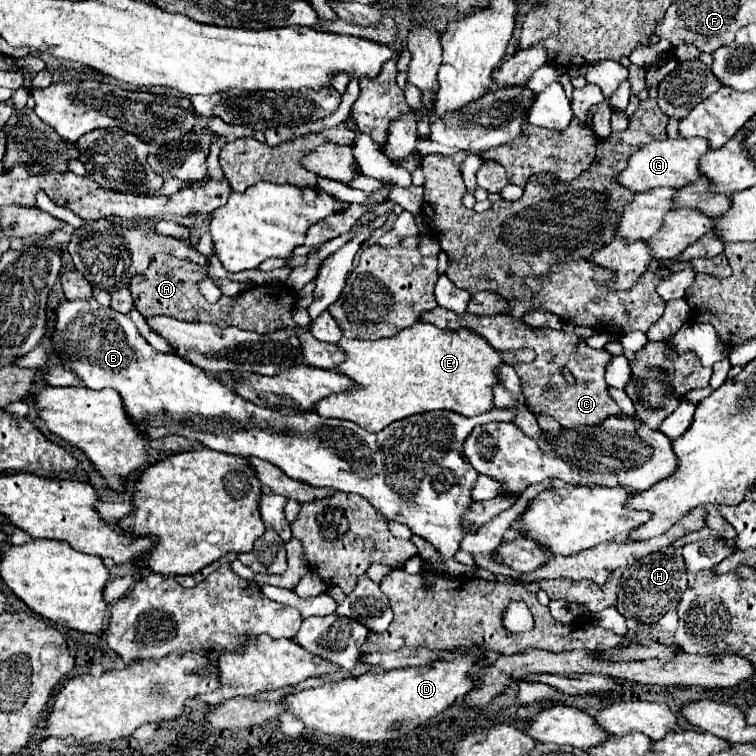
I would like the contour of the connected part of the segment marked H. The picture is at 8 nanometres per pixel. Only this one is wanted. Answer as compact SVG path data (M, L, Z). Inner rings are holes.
M671 546L661 548L653 552L651 556L639 558L633 566L625 568L621 584L619 584L617 610L625 618L635 618L635 620L661 618L663 614L679 606L679 600L685 590L687 590L687 572L685 572L681 550L675 550Z

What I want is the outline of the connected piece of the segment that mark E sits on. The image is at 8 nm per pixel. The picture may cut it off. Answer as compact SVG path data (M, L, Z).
M415 322L411 328L403 332L381 338L381 340L349 340L343 338L339 344L347 360L337 368L339 372L351 376L359 376L359 388L327 396L315 406L315 412L329 418L343 418L359 424L367 432L379 432L395 420L403 420L411 414L423 414L429 410L453 410L463 416L475 416L481 412L489 412L493 408L493 386L499 382L497 370L503 366L503 356L495 350L483 336L473 330L457 328L457 330L441 330L429 322Z

